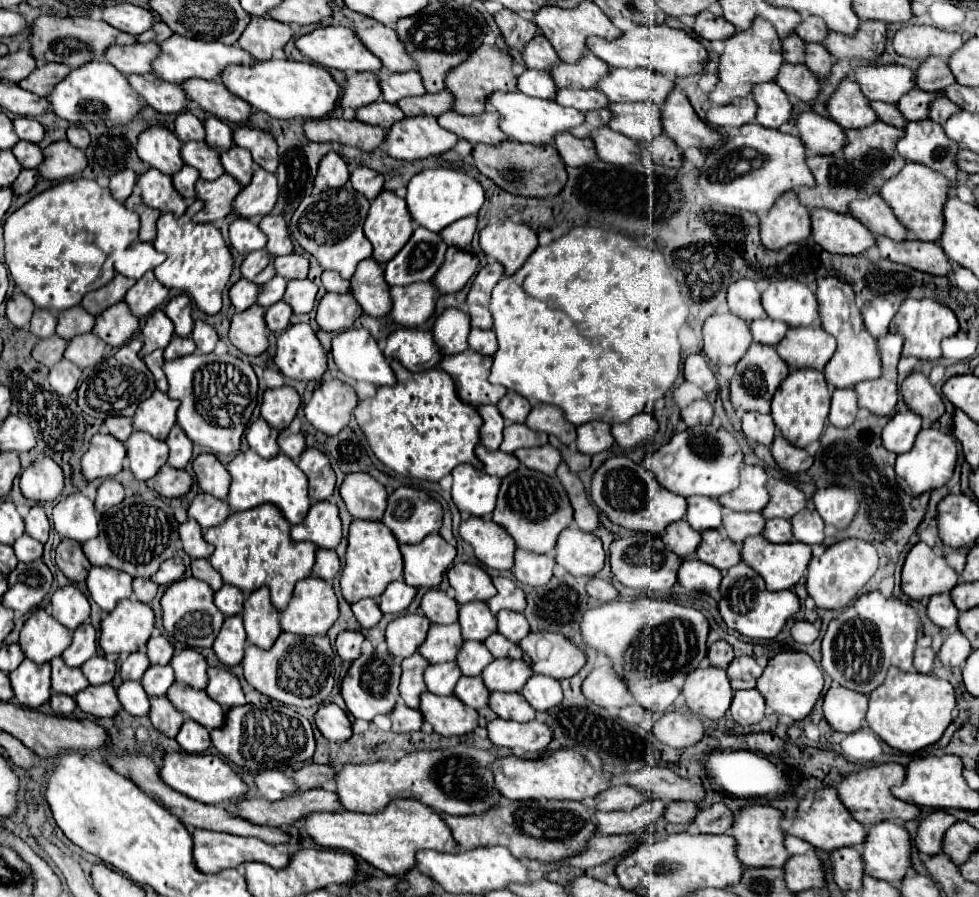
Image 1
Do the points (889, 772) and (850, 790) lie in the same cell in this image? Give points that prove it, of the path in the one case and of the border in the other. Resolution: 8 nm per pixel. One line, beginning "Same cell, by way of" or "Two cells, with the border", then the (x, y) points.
Same cell, by way of (870, 780)

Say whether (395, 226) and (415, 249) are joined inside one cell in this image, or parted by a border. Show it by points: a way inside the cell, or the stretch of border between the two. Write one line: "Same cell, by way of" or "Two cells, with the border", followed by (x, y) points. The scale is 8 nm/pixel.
Two cells, with the border (383, 267), (385, 266), (385, 263), (388, 263), (407, 244), (407, 241), (409, 241), (410, 236), (413, 234), (415, 225)

